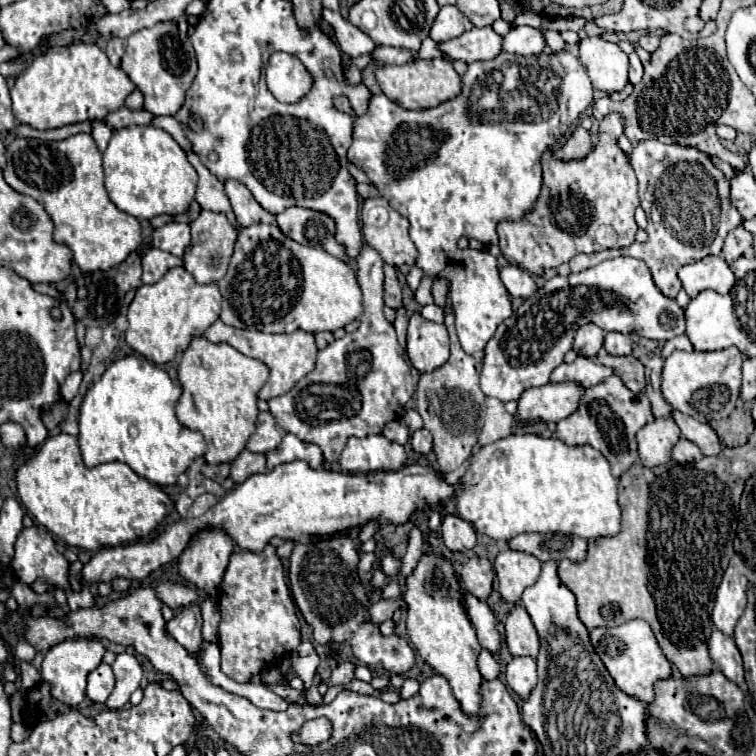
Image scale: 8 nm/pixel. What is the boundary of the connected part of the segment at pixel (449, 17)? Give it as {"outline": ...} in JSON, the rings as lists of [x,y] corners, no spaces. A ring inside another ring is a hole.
{"outline":[[[443,6],[441,12],[437,14],[435,22],[433,22],[433,28],[431,28],[431,38],[441,44],[441,42],[447,42],[451,38],[457,38],[465,32],[465,26],[463,26],[463,14],[455,8],[455,6]]]}

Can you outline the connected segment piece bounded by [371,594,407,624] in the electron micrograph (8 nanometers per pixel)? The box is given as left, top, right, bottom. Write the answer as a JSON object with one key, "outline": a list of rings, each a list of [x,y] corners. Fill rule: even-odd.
{"outline":[[[403,594],[399,598],[391,598],[391,600],[383,600],[383,602],[377,602],[371,606],[371,618],[373,622],[381,624],[383,620],[387,620],[395,610],[399,608],[407,608],[407,604],[403,602]]]}

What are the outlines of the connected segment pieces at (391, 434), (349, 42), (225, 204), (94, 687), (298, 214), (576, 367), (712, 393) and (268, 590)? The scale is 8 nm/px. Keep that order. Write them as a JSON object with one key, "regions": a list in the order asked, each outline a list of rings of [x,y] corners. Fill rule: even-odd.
{"regions":[[[[393,420],[393,422],[389,422],[385,426],[383,436],[397,442],[397,444],[401,444],[401,446],[405,446],[409,442],[409,428],[407,428],[407,424],[403,420]]],[[[325,8],[322,11],[321,17],[333,26],[341,50],[345,54],[349,54],[351,58],[357,58],[361,54],[373,52],[377,48],[377,44],[367,34],[363,34],[357,26],[353,26],[349,20],[345,20],[339,12],[333,12],[333,10]]],[[[191,152],[191,154],[187,154],[187,158],[189,158],[189,162],[193,164],[193,168],[199,174],[199,184],[197,184],[197,196],[195,196],[195,200],[201,204],[203,210],[213,210],[213,212],[227,214],[227,218],[235,226],[237,220],[233,216],[233,210],[231,210],[229,198],[227,198],[227,194],[223,190],[223,184],[203,166],[203,162],[197,158],[197,154]]],[[[102,662],[87,677],[87,696],[97,704],[105,704],[113,688],[115,688],[115,678],[111,666]]],[[[293,206],[277,214],[277,224],[283,234],[295,242],[305,246],[319,246],[347,262],[345,250],[341,250],[341,246],[335,242],[335,222],[327,214]]],[[[579,356],[571,364],[557,366],[553,370],[553,374],[551,374],[551,382],[567,382],[567,380],[571,380],[571,382],[579,382],[585,388],[589,388],[589,386],[605,382],[611,374],[613,374],[613,370],[609,370],[607,366],[595,364],[593,360]]],[[[735,346],[717,352],[675,350],[669,358],[665,358],[661,374],[661,392],[675,410],[693,416],[699,422],[727,418],[739,402],[741,362],[743,356]]],[[[271,544],[261,554],[231,554],[219,594],[219,648],[221,672],[233,680],[251,682],[255,674],[273,664],[287,650],[301,642],[301,624],[295,614],[295,602],[285,584],[283,564]]]]}

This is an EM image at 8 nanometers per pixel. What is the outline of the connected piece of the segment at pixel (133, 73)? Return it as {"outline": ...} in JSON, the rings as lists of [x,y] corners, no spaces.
{"outline":[[[157,22],[151,28],[141,28],[135,34],[127,38],[125,44],[125,56],[121,58],[121,68],[127,72],[127,76],[133,80],[137,90],[145,96],[143,108],[157,114],[177,114],[185,100],[185,92],[189,90],[195,72],[197,72],[197,60],[193,46],[187,42],[181,42],[177,24],[175,22]]]}

